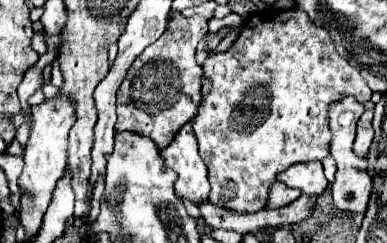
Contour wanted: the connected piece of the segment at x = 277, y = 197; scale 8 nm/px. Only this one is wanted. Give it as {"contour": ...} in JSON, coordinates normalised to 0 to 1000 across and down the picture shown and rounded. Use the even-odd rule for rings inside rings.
{"contour":[[[713,749],[708,774],[698,774],[698,807],[693,807],[693,840],[687,856],[729,856],[749,831],[760,831],[780,790],[770,790],[765,774],[744,774],[729,749]]]}

